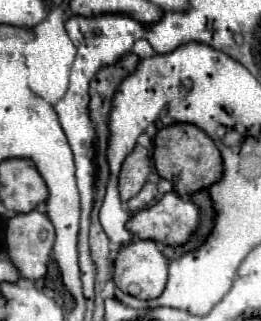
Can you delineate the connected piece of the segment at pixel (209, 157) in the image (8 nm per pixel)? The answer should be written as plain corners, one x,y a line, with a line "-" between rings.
173,124
157,132
155,136
155,152
153,152
155,168
161,178
173,180
175,192
179,196
189,196
199,190
205,190
221,180
223,176
223,160
215,142
193,124

